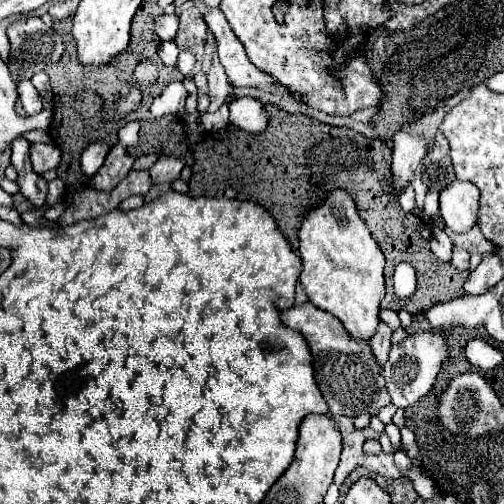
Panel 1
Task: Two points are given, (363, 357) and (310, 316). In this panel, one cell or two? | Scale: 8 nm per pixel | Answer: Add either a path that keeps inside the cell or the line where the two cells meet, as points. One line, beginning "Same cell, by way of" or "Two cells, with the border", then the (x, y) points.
Same cell, by way of (365, 349), (355, 348)

